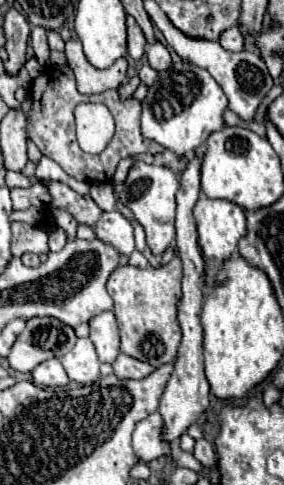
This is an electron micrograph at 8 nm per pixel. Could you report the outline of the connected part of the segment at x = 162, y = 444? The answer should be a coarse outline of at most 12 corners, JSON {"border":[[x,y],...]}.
{"border":[[154,412],[136,424],[132,446],[146,464],[170,452],[164,420]]}

